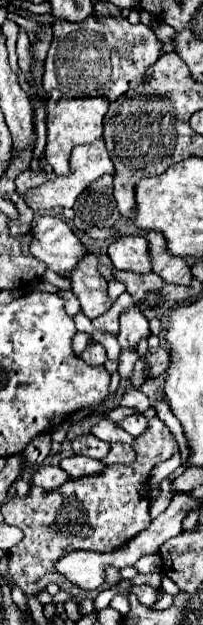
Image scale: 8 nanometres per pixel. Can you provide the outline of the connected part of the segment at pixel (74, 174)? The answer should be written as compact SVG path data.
M99 138L97 142L93 144L85 144L85 146L75 146L73 148L73 154L71 154L71 160L69 160L69 166L71 166L71 172L67 176L59 176L55 180L49 180L33 190L27 192L25 196L25 202L29 208L33 208L35 212L39 210L47 210L47 208L55 208L55 206L61 206L61 208L71 208L73 202L77 200L77 196L89 186L93 184L95 180L99 180L101 176L105 174L115 174L113 170L113 160L105 148L105 142L103 138Z

